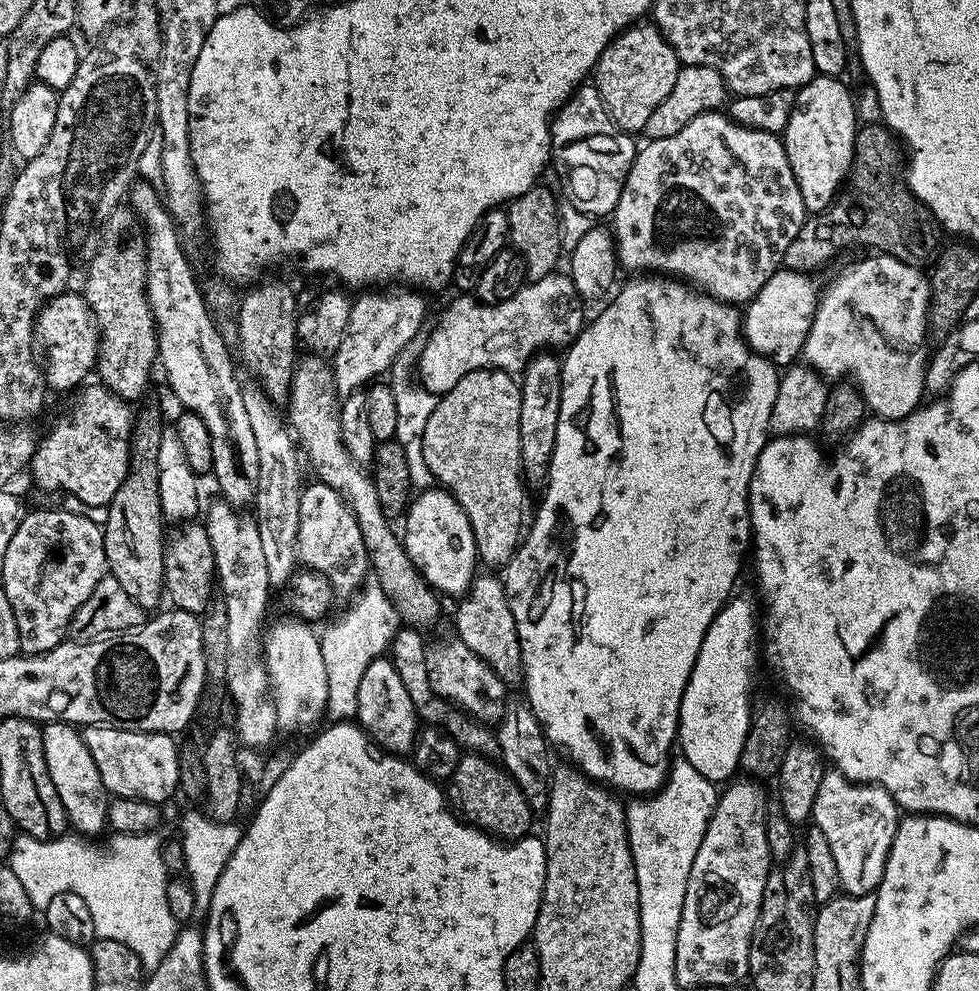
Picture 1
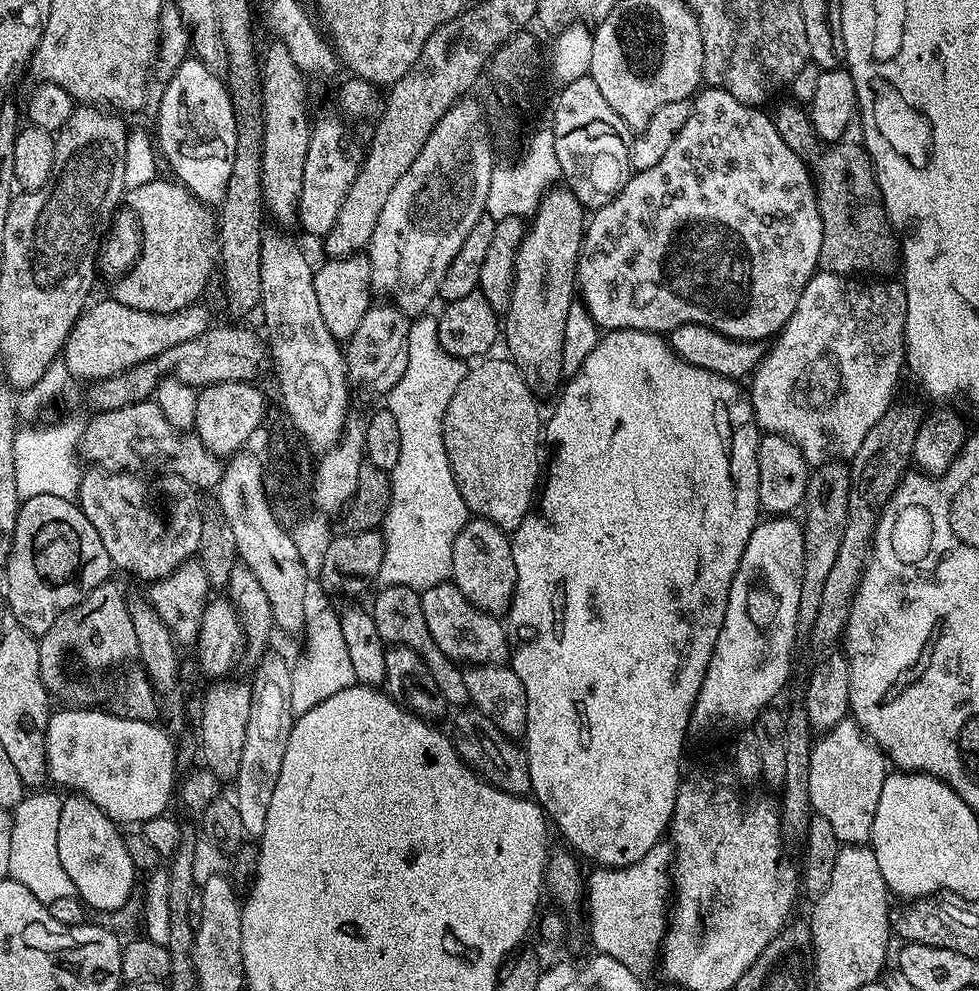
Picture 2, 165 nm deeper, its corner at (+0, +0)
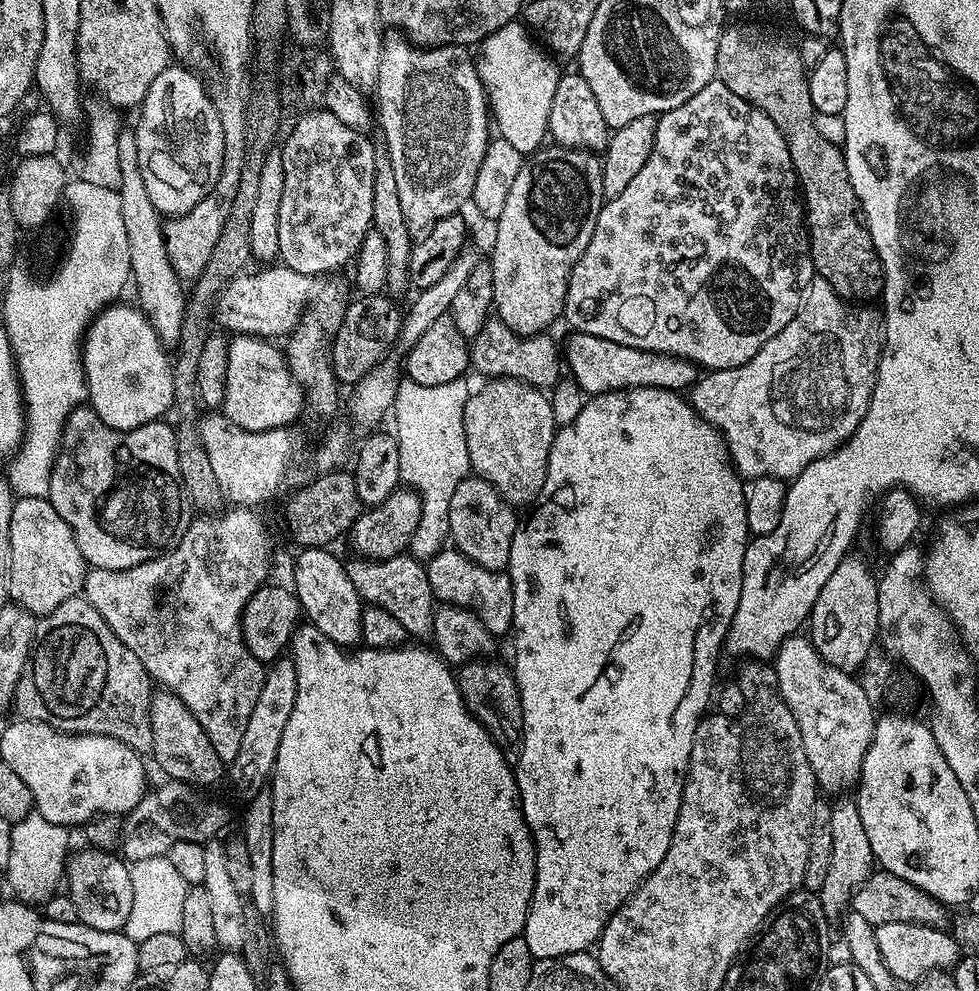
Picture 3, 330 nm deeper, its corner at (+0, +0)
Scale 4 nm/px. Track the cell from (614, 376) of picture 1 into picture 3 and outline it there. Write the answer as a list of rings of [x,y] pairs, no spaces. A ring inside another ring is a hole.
[[[629,388],[622,392],[603,392],[600,396],[591,397],[575,420],[557,431],[554,442],[550,446],[550,462],[546,470],[546,482],[542,486],[539,496],[531,505],[530,511],[532,513],[529,514],[528,521],[525,524],[523,521],[516,529],[514,542],[510,546],[510,562],[506,569],[514,586],[514,618],[512,619],[514,637],[516,636],[514,675],[520,691],[520,705],[524,719],[524,743],[520,746],[520,754],[515,761],[514,771],[516,785],[520,791],[522,814],[532,832],[532,841],[536,847],[536,885],[532,901],[528,907],[528,917],[522,935],[526,946],[530,946],[530,954],[536,960],[558,958],[566,954],[589,951],[599,941],[600,935],[604,933],[608,919],[632,897],[638,885],[658,866],[658,862],[662,862],[662,858],[666,858],[666,850],[670,850],[670,838],[674,834],[680,799],[684,793],[684,779],[688,777],[688,759],[690,758],[690,750],[694,746],[694,730],[698,730],[701,720],[709,711],[708,703],[712,700],[712,687],[716,684],[716,663],[720,660],[720,652],[722,656],[722,649],[728,639],[728,627],[732,625],[732,619],[738,610],[738,598],[742,594],[744,555],[750,539],[748,523],[746,522],[746,506],[744,505],[744,485],[745,481],[736,471],[732,459],[728,457],[728,447],[725,446],[724,437],[720,435],[719,430],[710,422],[702,419],[681,393],[672,392],[668,388]]]

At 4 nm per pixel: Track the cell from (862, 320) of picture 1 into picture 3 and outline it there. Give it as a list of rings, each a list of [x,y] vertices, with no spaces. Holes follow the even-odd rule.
[[[813,275],[812,280],[806,282],[806,290],[802,290],[802,298],[794,318],[790,318],[790,322],[786,322],[786,326],[782,326],[782,330],[778,330],[778,334],[774,334],[774,338],[770,338],[770,342],[766,342],[766,346],[762,346],[762,350],[758,350],[758,354],[754,354],[754,358],[750,358],[750,362],[737,368],[718,368],[705,371],[692,385],[690,389],[692,409],[702,419],[710,422],[719,430],[720,435],[724,437],[725,446],[728,447],[728,457],[732,459],[736,471],[745,481],[763,476],[773,476],[779,480],[791,482],[795,480],[799,472],[806,470],[806,466],[810,466],[815,460],[821,460],[824,456],[831,456],[836,449],[844,447],[847,441],[855,437],[858,426],[866,418],[868,407],[872,401],[880,351],[884,345],[884,322],[881,313],[877,309],[875,312],[874,309],[868,307],[872,306],[864,302],[844,299],[832,289],[830,282],[826,282],[826,278]]]

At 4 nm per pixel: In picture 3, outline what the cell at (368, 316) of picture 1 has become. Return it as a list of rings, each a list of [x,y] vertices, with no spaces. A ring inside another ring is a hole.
[[[392,34],[389,40],[387,37],[380,49],[374,108],[378,113],[378,127],[385,132],[389,143],[402,214],[412,230],[427,230],[442,218],[457,215],[463,200],[471,201],[475,178],[490,141],[489,102],[479,78],[477,61],[468,57],[468,52],[467,47],[459,44],[422,48],[400,34]]]

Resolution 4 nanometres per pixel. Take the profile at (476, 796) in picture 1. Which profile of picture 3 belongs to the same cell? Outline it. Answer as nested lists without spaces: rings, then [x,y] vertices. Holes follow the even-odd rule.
[[[496,658],[469,660],[459,665],[458,683],[464,705],[470,714],[494,738],[494,742],[509,757],[516,758],[520,754],[520,746],[524,743],[524,719],[520,705],[520,691],[511,667],[508,668]]]

